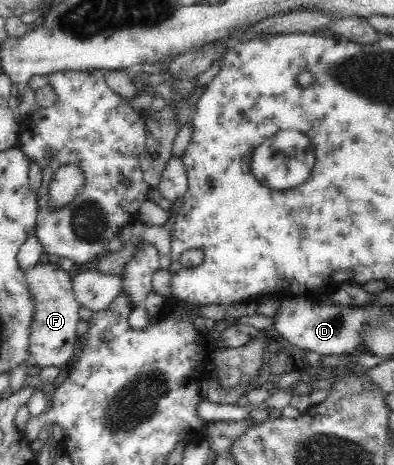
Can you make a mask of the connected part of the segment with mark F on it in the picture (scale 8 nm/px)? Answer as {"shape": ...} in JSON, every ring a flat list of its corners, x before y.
{"shape":[[48,262,46,265,38,263,32,267,32,270,25,271,26,280,29,284,30,294,34,303,35,315,31,326,31,337,29,340,29,353,32,365,36,369,49,366,64,366,70,356,72,356,72,346,78,339,76,335,76,326,80,322,79,304,73,295,71,278,68,272,64,271,58,265]]}

